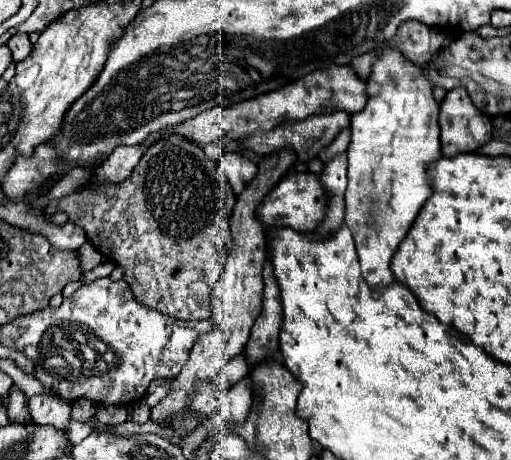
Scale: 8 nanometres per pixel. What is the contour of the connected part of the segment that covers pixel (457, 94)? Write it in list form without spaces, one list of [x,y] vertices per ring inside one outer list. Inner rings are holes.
[[[463,85],[447,91],[439,113],[443,157],[471,153],[485,145],[491,139],[491,131],[488,131],[484,120],[481,110],[471,105],[469,93]]]

